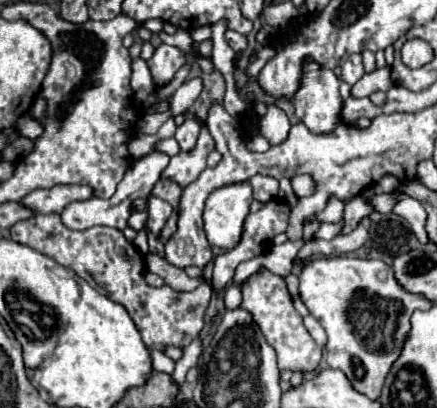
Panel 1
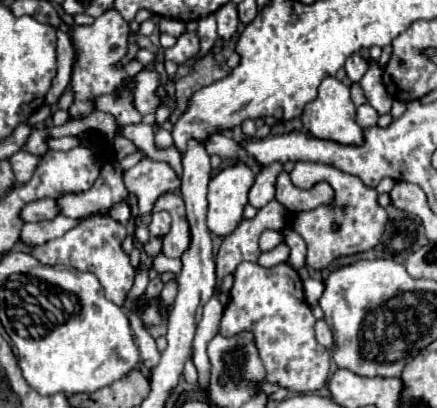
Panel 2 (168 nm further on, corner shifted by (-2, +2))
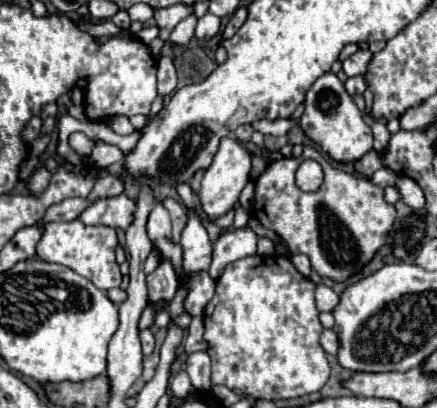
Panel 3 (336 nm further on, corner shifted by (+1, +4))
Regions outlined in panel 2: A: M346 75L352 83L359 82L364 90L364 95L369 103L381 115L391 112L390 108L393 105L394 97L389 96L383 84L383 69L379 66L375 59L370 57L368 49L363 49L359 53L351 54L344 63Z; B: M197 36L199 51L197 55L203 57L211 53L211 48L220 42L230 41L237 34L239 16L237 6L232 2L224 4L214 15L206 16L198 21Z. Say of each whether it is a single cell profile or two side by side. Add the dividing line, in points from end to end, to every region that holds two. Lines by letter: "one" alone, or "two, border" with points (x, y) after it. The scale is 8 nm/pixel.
A: two, border (358, 53), (367, 63), (367, 69), (359, 81)
B: two, border (213, 15), (216, 22), (216, 32), (220, 41)

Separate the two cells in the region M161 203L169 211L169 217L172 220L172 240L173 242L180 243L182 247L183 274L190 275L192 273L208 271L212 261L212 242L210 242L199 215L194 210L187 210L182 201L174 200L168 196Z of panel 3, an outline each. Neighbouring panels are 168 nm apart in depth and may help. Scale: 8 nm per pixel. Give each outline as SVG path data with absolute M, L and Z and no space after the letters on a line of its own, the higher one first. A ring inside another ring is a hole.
M168 196L161 203L169 211L169 217L172 220L172 240L173 242L180 243L180 236L188 221L187 209L184 207L182 201L174 200Z
M188 209L188 221L180 236L183 274L208 271L212 261L212 242L194 210Z

